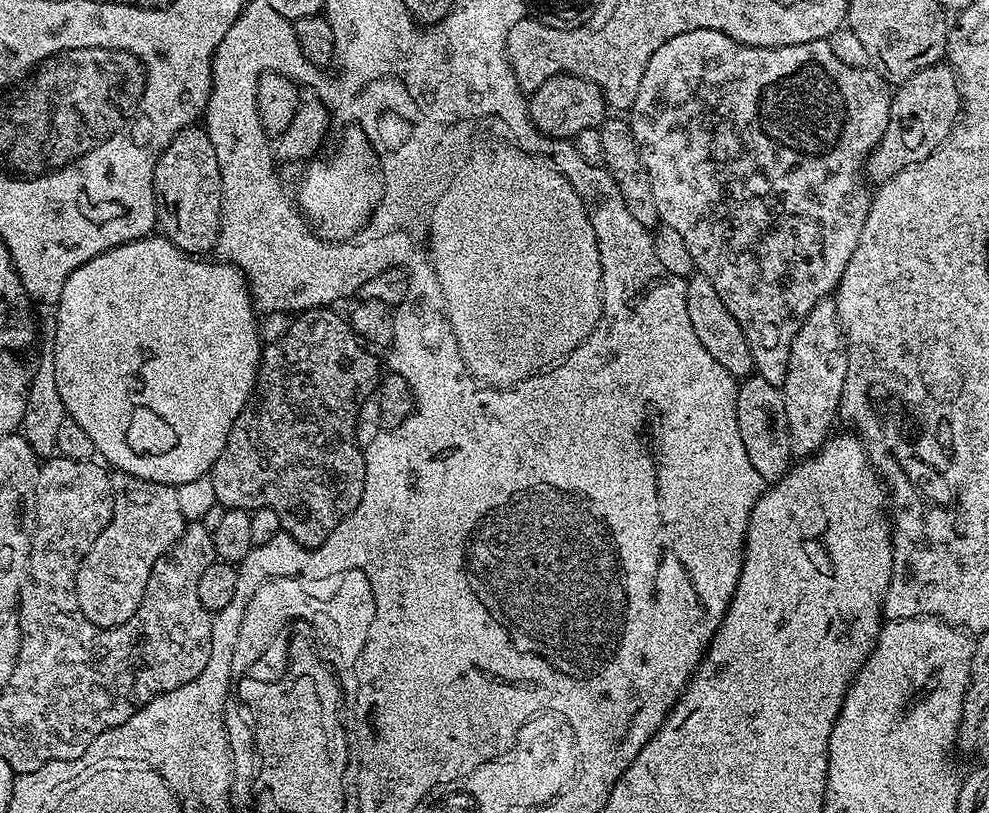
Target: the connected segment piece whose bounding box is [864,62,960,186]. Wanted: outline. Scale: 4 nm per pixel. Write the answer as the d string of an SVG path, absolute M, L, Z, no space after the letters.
M941 62L926 70L918 70L918 74L892 92L888 125L864 164L865 177L879 186L894 178L894 174L925 160L952 132L959 114L960 90L951 67Z

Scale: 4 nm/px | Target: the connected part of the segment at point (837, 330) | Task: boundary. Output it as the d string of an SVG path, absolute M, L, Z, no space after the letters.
M835 299L820 300L818 306L814 306L814 310L810 310L810 314L802 322L798 334L794 334L794 342L790 346L790 366L786 370L786 382L782 389L793 457L813 456L833 433L832 423L837 423L838 420L842 382L846 382L847 365L848 349L844 343L844 329L840 327L840 319L836 313Z

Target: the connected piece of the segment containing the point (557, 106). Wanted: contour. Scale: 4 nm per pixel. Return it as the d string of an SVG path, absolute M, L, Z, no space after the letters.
M563 72L554 78L546 78L546 82L542 82L542 86L538 86L538 90L534 90L530 93L526 103L526 116L527 119L528 117L532 119L533 126L536 127L538 131L545 132L545 137L558 140L574 138L578 134L578 130L599 128L600 124L610 112L608 103L604 101L604 95L599 86L581 76L572 76L569 72Z

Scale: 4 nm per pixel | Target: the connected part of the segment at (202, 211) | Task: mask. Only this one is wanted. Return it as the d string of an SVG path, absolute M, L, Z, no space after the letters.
M200 126L181 128L164 145L154 166L152 193L156 196L158 228L170 243L193 258L203 257L216 247L220 233L222 178L214 142Z

